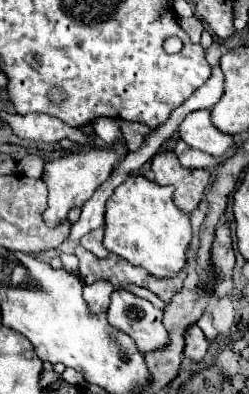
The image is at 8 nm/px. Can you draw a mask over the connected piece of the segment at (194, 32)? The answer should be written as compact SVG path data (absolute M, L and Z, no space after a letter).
M192 16L192 18L180 18L180 26L186 30L186 34L190 36L192 42L196 42L196 44L200 42L200 34L204 30L204 24L202 24L200 18L196 18L196 16Z

